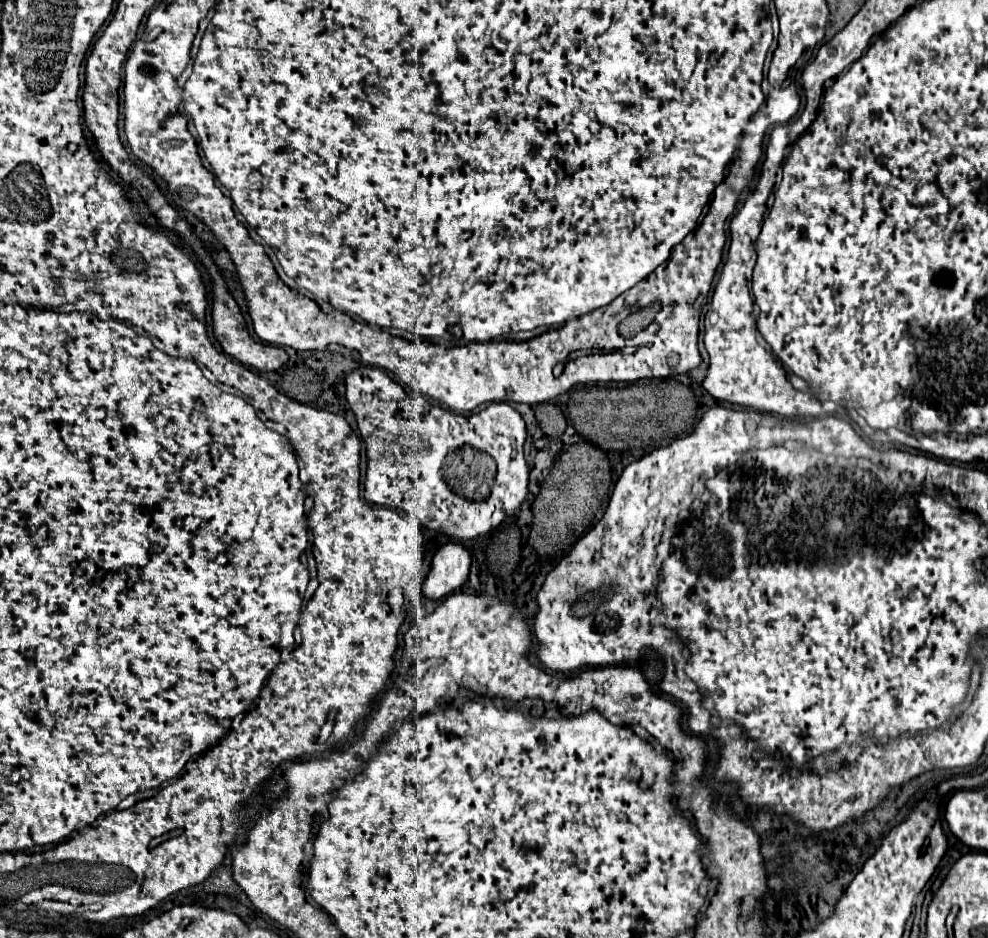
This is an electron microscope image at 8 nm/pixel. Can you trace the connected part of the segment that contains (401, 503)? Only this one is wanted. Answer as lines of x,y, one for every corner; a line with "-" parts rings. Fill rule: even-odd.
361,367
349,373
345,387
347,403
357,417
357,427
363,437
360,452
361,497
365,482
365,499
369,503
420,516
422,526
443,533
453,541
465,541
487,535
491,529
503,525
505,515
515,517
527,501
529,467
523,457
523,441
527,433
523,417
511,405
491,403
483,411
471,415
445,411
431,403
425,403
423,407
385,371
373,367
-
449,487
465,499
463,507
461,497
453,495

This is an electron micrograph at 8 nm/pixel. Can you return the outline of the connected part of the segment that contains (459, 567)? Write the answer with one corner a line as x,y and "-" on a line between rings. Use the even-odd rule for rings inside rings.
445,543
433,557
431,571
423,583
423,595
437,601
463,587
469,577
471,555
459,543

